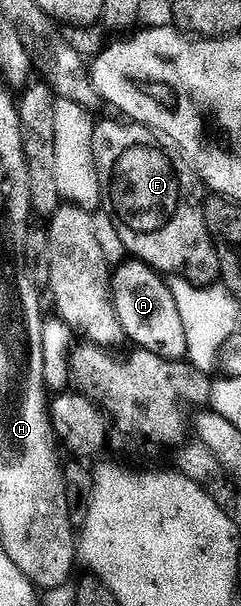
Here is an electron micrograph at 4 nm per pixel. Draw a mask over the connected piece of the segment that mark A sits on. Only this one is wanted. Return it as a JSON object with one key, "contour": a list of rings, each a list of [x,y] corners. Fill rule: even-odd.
{"contour":[[[131,257],[120,262],[110,272],[111,303],[123,326],[124,336],[132,339],[136,348],[143,348],[158,357],[182,360],[186,356],[186,337],[177,302],[173,301],[167,279],[153,267]],[[116,269],[116,271],[115,271]]]}

